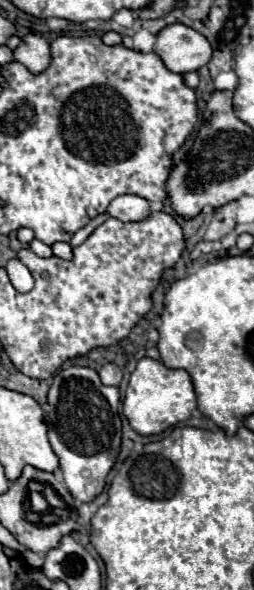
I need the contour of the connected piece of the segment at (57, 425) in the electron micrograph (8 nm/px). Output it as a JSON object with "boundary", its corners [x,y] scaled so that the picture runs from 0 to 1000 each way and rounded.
{"boundary":[[[283,620],[213,637],[189,685],[173,688],[173,708],[189,719],[197,756],[236,776],[236,797],[291,847],[362,851],[417,824],[417,807],[441,797],[480,753],[465,685],[465,658],[409,654],[386,631],[362,624]]]}

